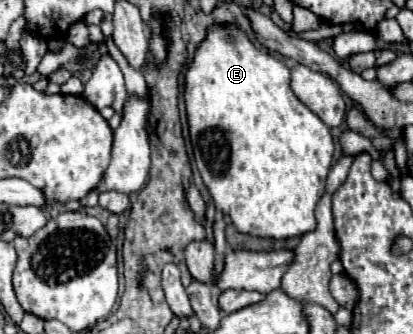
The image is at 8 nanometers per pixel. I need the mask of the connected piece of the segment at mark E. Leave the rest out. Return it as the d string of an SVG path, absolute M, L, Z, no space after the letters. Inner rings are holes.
M210 26L206 40L198 46L194 62L190 64L190 68L186 72L184 98L186 98L186 112L188 112L190 138L192 138L192 146L194 146L196 166L200 170L200 176L202 176L216 208L230 216L236 230L242 234L256 236L256 238L272 238L272 240L286 240L286 238L294 238L294 236L302 236L306 232L312 232L316 228L314 210L326 190L326 176L328 176L328 172L332 168L332 160L334 160L334 140L330 136L328 126L310 108L306 108L290 90L290 70L286 68L286 64L280 62L274 54L270 54L266 50L258 50L246 38L246 34L242 30L228 28L228 26Z

